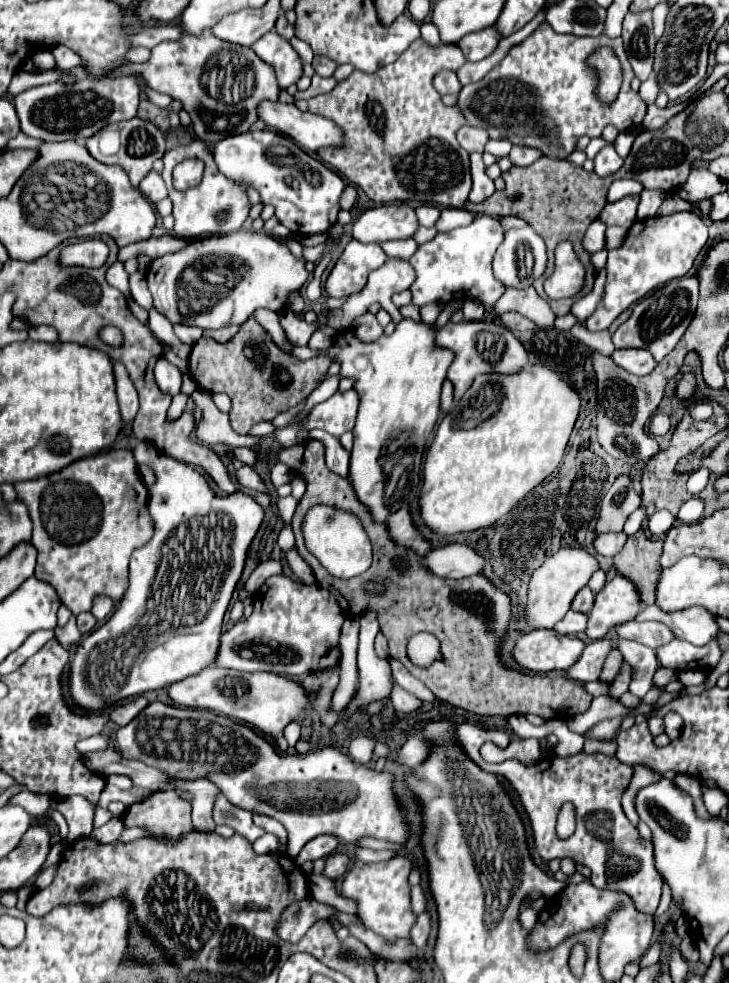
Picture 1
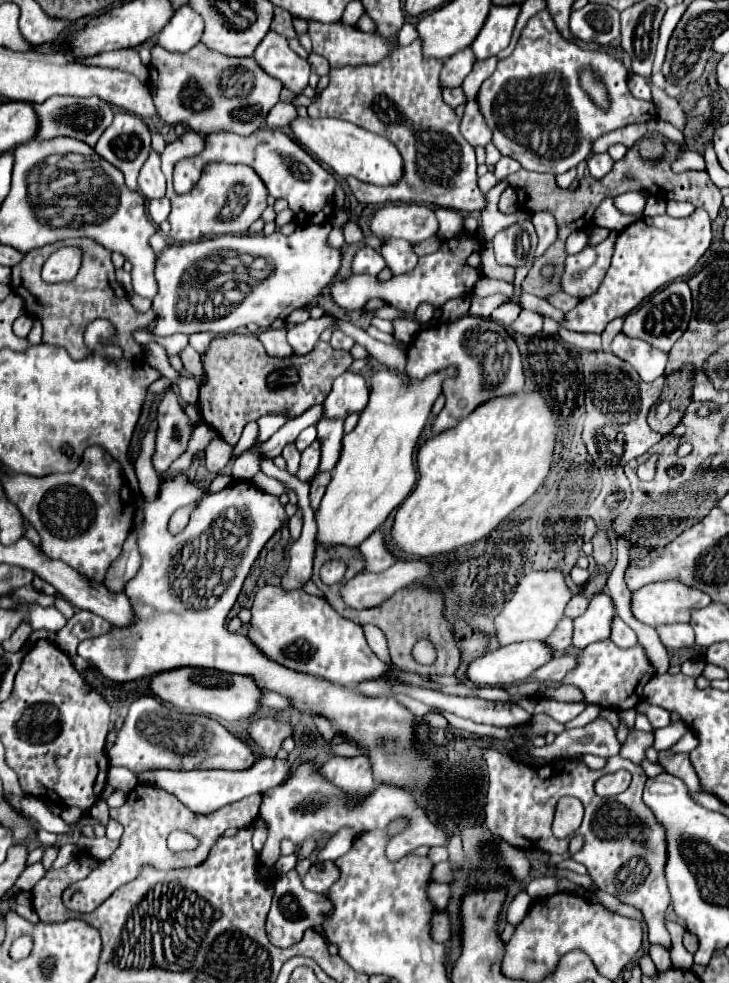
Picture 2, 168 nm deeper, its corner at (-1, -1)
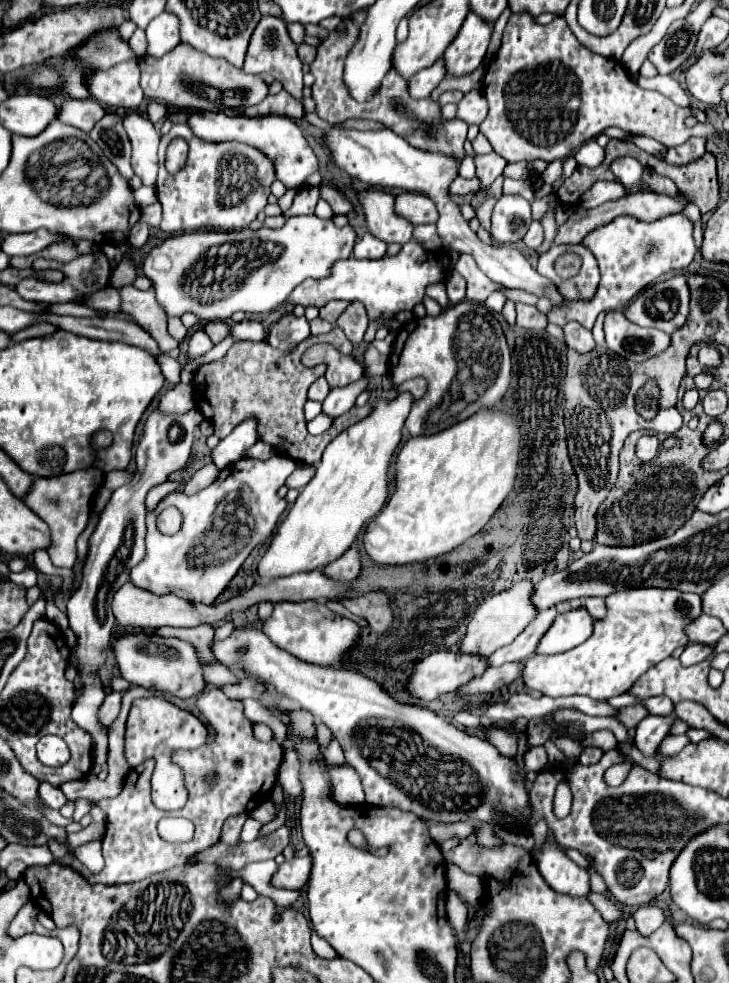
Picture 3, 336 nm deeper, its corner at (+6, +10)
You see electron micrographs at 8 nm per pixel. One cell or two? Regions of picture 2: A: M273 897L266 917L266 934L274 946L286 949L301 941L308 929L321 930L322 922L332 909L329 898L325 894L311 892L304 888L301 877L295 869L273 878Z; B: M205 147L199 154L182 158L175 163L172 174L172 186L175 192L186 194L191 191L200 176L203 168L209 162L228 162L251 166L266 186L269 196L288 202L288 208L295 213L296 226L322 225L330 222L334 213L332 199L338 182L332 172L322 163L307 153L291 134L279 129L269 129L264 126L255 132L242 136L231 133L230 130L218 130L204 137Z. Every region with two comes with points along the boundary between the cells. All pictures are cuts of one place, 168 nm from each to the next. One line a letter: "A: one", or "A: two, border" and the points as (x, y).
A: one
B: one

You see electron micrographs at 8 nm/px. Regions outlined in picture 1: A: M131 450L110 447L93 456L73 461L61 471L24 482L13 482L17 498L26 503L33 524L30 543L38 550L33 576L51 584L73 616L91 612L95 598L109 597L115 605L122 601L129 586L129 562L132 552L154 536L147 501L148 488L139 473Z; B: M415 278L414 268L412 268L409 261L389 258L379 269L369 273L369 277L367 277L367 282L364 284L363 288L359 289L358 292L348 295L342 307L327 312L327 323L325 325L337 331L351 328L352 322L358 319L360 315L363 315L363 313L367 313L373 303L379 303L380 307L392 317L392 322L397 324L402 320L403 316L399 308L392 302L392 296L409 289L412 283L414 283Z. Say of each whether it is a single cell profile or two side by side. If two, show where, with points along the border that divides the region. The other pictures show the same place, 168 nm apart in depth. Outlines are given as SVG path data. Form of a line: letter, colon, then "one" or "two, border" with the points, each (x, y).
A: one
B: one

